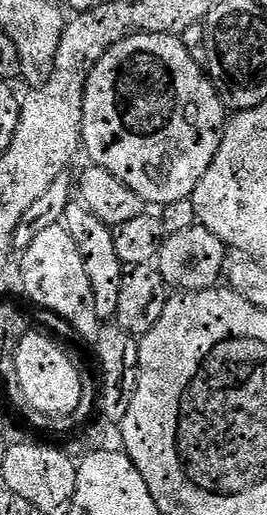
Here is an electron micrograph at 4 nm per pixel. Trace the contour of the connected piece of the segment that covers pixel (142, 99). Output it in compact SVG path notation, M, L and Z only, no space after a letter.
M142 33L138 36L128 36L122 42L114 45L96 63L86 82L86 90L84 91L84 105L82 106L83 151L86 156L88 152L89 158L92 159L89 161L95 167L110 170L110 174L114 174L114 178L118 178L118 182L126 182L126 186L130 186L130 190L134 190L134 194L142 197L145 205L148 206L152 206L152 204L176 204L179 200L187 201L191 197L193 190L198 186L198 182L202 182L202 174L206 174L206 170L210 170L210 162L214 162L214 158L218 154L220 138L224 135L226 127L226 115L224 116L226 104L223 99L220 101L221 93L212 85L205 69L201 65L201 69L196 65L195 58L188 53L188 48L182 40L179 35L166 33Z

